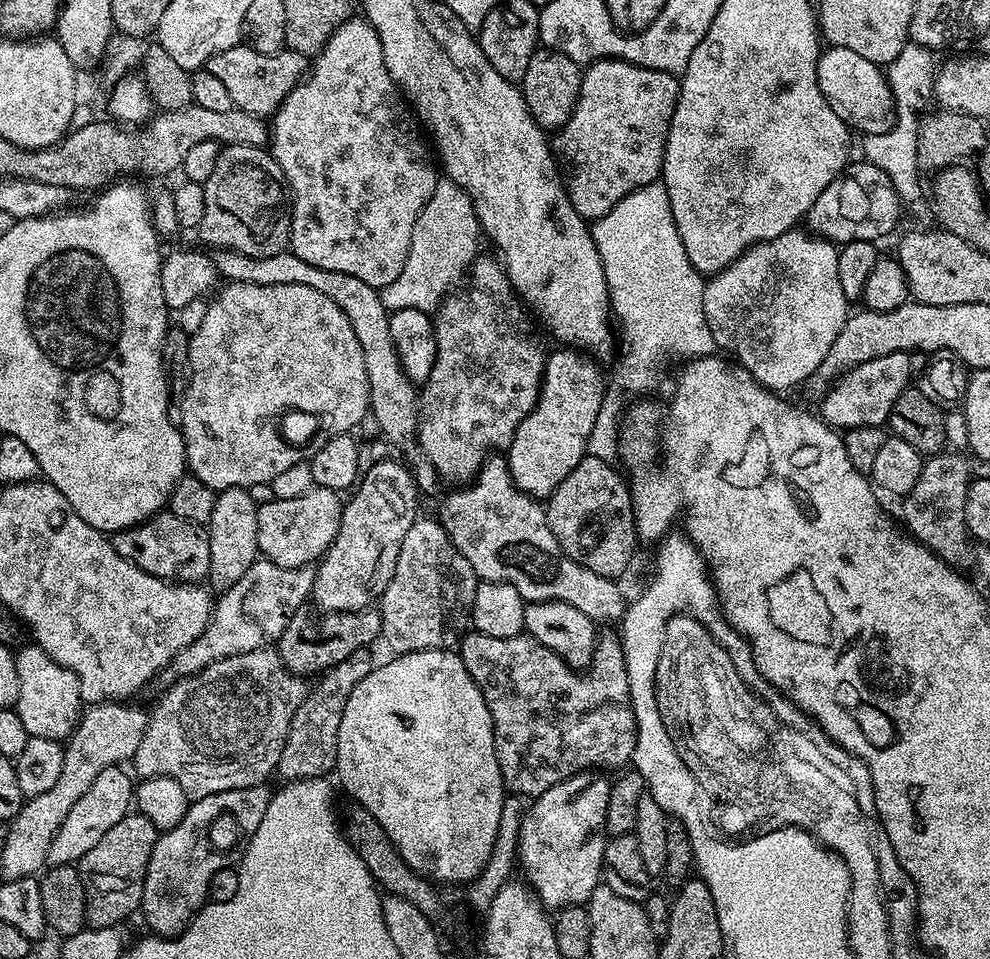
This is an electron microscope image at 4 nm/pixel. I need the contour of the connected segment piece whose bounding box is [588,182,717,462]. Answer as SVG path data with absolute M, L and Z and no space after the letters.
M664 183L647 184L626 194L626 198L622 198L622 202L618 202L610 214L595 220L591 229L594 246L598 246L598 254L602 258L602 270L606 274L608 303L618 325L620 361L612 376L610 372L610 383L604 393L602 410L598 410L594 430L590 430L588 455L612 462L618 456L619 427L626 412L624 403L628 396L644 396L654 391L664 376L664 363L668 356L684 356L685 361L690 361L697 356L713 355L717 347L714 334L710 334L710 326L706 326L706 310L702 310L706 280L692 265L690 258L686 258L686 246L682 246L682 238L678 238L678 226L674 226L674 214L670 210L670 194L666 194Z

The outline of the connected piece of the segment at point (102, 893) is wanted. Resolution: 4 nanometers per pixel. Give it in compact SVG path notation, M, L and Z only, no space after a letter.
M129 814L118 822L118 826L110 826L106 835L91 848L78 862L80 877L84 883L84 889L88 895L86 914L87 923L93 928L109 928L119 925L132 911L139 909L143 902L143 886L146 878L147 863L150 862L151 850L154 849L158 830L150 818L139 814Z

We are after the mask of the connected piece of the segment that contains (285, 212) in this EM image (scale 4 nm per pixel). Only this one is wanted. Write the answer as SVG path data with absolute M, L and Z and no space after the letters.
M237 144L221 147L218 162L214 162L214 170L203 186L206 214L202 214L198 235L206 243L251 256L278 254L289 247L290 193L284 183L282 166L278 166L267 147Z

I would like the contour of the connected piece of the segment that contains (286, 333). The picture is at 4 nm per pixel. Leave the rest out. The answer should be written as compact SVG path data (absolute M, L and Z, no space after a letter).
M228 282L223 286L225 287L224 289L221 287L219 291L211 297L208 309L206 310L206 318L202 321L202 326L199 326L198 330L191 332L188 338L188 362L186 365L189 371L188 385L184 388L182 395L179 397L179 400L181 400L178 427L184 439L186 468L191 475L197 476L202 482L206 482L206 486L217 490L223 490L225 488L246 488L252 490L255 489L255 484L268 484L271 480L278 479L283 472L290 471L295 464L302 463L301 465L303 465L315 452L322 450L322 446L326 446L326 442L330 442L330 438L351 433L353 431L352 427L354 427L363 416L367 417L369 415L366 362L362 362L362 346L358 346L358 338L354 335L354 329L350 327L350 318L346 318L346 314L342 310L338 310L338 306L334 306L334 302L330 302L330 298L326 298L326 294L318 294L318 290L310 290L310 286L298 286L297 284L291 284L290 286L254 286L250 282L238 282L237 284Z

